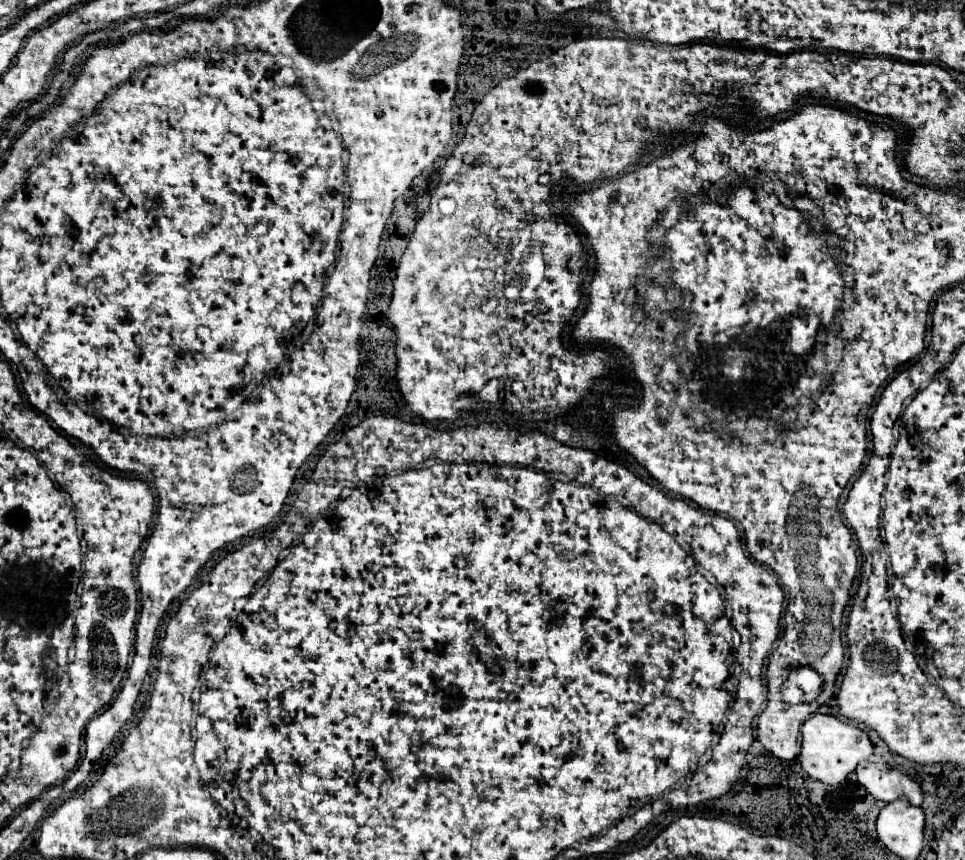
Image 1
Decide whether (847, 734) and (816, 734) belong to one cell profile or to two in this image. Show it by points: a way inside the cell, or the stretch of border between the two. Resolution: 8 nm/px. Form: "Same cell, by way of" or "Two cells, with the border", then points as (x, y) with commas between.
Same cell, by way of (831, 730)

